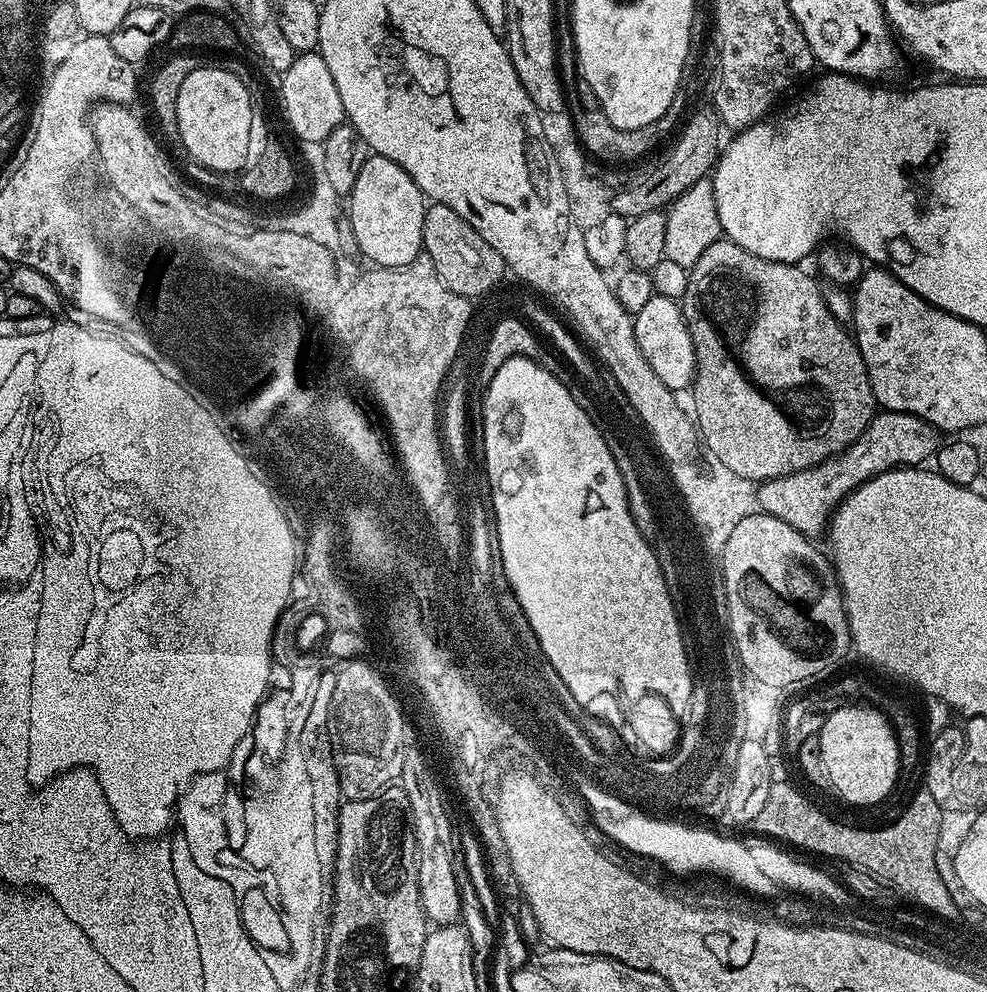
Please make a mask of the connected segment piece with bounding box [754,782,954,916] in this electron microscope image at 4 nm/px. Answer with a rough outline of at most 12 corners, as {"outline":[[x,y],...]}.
{"outline":[[776,782],[761,837],[841,860],[952,916],[936,869],[942,810],[913,794],[885,828],[831,820]]}

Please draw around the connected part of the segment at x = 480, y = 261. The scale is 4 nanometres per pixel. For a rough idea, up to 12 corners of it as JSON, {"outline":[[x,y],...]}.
{"outline":[[450,206],[425,207],[423,251],[454,294],[489,295],[498,250]]}

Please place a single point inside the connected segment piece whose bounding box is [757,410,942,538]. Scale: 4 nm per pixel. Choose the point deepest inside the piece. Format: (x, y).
(806, 500)

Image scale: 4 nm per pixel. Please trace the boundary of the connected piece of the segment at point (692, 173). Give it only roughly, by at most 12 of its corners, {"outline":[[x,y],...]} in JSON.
{"outline":[[713,109],[687,115],[672,150],[618,192],[624,219],[661,211],[720,152]]}

